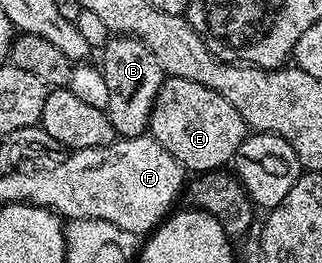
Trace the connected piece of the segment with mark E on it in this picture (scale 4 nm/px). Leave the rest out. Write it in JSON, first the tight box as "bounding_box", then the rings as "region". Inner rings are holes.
{"bounding_box":[150,77,246,172],"region":[[[168,77],[160,88],[152,110],[150,134],[160,140],[189,172],[215,171],[231,164],[238,145],[246,137],[243,117],[214,89],[198,85],[198,81]]]}

